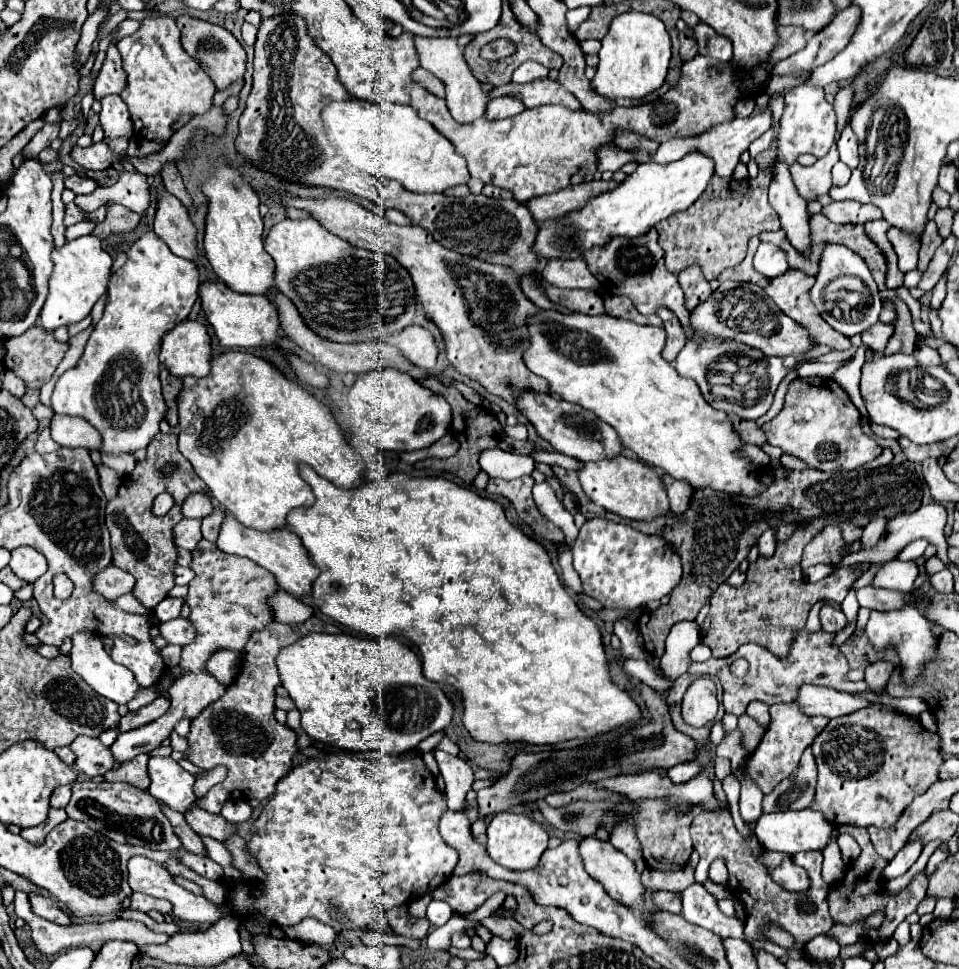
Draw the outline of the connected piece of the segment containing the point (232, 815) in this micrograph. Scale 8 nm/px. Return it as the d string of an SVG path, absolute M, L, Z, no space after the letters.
M230 800L224 804L222 808L222 816L232 822L232 824L240 824L240 822L246 822L250 820L252 816L252 808L246 800Z

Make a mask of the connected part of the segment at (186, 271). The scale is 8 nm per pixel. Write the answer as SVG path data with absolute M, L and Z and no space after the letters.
M154 232L144 234L128 248L128 262L110 276L108 302L102 320L94 326L84 354L78 364L66 370L54 388L52 408L56 414L72 414L88 420L102 436L102 454L136 452L146 448L158 434L158 424L166 416L166 404L160 390L160 340L168 330L188 318L198 298L198 268L190 260L184 260L168 250L164 240Z

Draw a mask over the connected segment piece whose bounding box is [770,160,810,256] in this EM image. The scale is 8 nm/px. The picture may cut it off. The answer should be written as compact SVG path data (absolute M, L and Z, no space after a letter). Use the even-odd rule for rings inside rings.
M774 162L776 176L770 184L770 206L778 212L782 230L786 232L788 240L796 246L798 252L808 254L810 244L810 224L808 224L808 212L806 212L806 200L798 194L790 172L786 164Z

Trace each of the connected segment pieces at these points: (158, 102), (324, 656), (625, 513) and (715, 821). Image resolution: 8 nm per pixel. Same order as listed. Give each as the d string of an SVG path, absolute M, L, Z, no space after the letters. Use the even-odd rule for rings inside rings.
M156 16L144 20L138 32L118 40L116 46L128 74L128 88L120 96L130 110L138 138L168 144L174 134L172 126L182 114L200 116L212 108L216 86L200 64L184 52L180 44L180 30L172 18Z
M308 634L308 636L302 636L300 640L296 640L294 644L282 648L280 654L276 656L276 666L278 666L278 676L280 676L282 686L288 690L288 696L294 700L296 708L302 714L302 730L310 738L320 740L320 742L330 744L330 746L336 746L336 748L343 751L377 750L388 752L388 754L400 754L404 750L414 750L426 736L444 730L450 724L450 720L452 720L454 708L452 708L450 700L444 696L440 684L430 682L428 678L424 678L419 656L408 644L404 644L398 638L370 638L368 640L368 638L356 638L356 636L350 636L350 634Z
M618 456L614 460L600 460L600 462L588 462L578 472L580 484L584 492L590 496L590 500L598 506L602 506L608 512L614 512L628 520L654 520L658 516L666 516L670 512L666 486L654 468L640 460L632 460L626 456Z
M704 812L700 816L696 816L696 820L692 820L692 842L694 842L694 850L700 854L700 862L696 866L696 882L704 882L708 878L708 868L716 858L724 858L726 866L728 866L728 888L730 892L734 892L734 896L744 904L746 908L746 936L758 938L758 940L766 940L764 936L760 936L760 928L764 928L766 924L780 924L784 930L788 930L798 946L804 946L808 940L812 940L814 936L828 932L834 926L834 920L828 912L828 892L830 886L822 880L820 870L822 870L822 852L800 852L796 856L792 856L792 860L796 864L800 864L810 878L810 888L806 892L788 892L784 888L780 888L778 884L772 882L772 878L766 874L766 868L756 860L756 856L760 856L760 852L764 852L764 848L760 846L760 842L756 840L756 836L742 836L734 822L730 812Z

